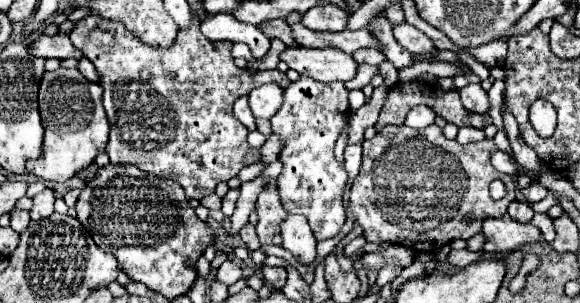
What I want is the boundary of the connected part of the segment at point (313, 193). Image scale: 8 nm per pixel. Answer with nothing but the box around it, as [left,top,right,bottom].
[270,76,350,240]

